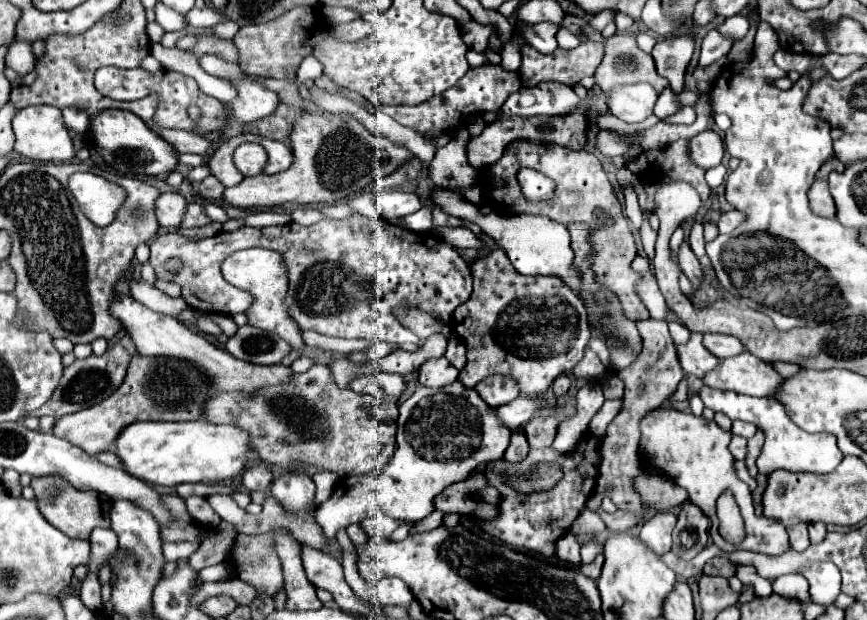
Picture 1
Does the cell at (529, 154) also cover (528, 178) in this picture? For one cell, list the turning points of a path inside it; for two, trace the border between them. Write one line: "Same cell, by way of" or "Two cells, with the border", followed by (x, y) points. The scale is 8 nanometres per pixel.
Two cells, with the border (556, 183), (550, 177), (531, 168), (519, 169), (519, 172), (516, 174)

